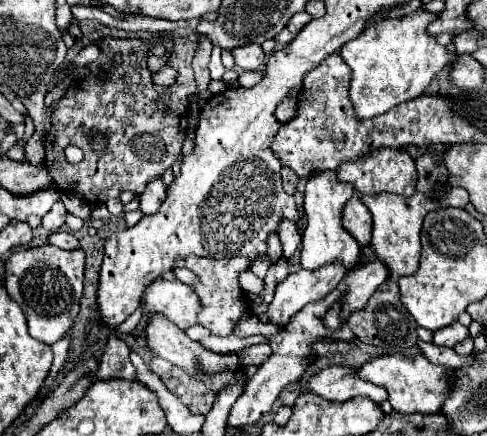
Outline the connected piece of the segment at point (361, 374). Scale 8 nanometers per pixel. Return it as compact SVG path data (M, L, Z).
M384 354L376 356L368 362L364 362L358 370L356 376L360 380L368 380L372 384L378 384L386 388L388 392L388 402L392 404L394 412L400 414L434 414L440 410L442 400L448 398L450 384L452 384L452 372L442 366L430 364L422 354L414 356L404 356L404 354Z

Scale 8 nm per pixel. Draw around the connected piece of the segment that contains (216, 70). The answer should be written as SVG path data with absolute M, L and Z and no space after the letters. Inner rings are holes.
M214 48L212 50L212 58L210 58L210 74L212 74L212 80L220 80L222 78L222 74L224 74L224 64L222 64L222 60L220 60L220 48Z

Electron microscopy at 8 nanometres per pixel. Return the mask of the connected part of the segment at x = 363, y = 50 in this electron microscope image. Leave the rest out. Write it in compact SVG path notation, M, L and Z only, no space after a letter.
M418 8L402 18L386 18L370 22L362 34L342 46L340 54L352 68L352 102L360 120L368 120L388 112L400 102L414 100L424 94L432 78L446 66L454 64L454 54L448 54L444 46L426 32L430 22L438 14Z

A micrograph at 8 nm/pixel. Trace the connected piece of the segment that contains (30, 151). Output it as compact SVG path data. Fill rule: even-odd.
M32 134L32 138L28 140L26 148L24 148L24 158L30 164L40 164L44 160L44 144L42 144L42 136Z

